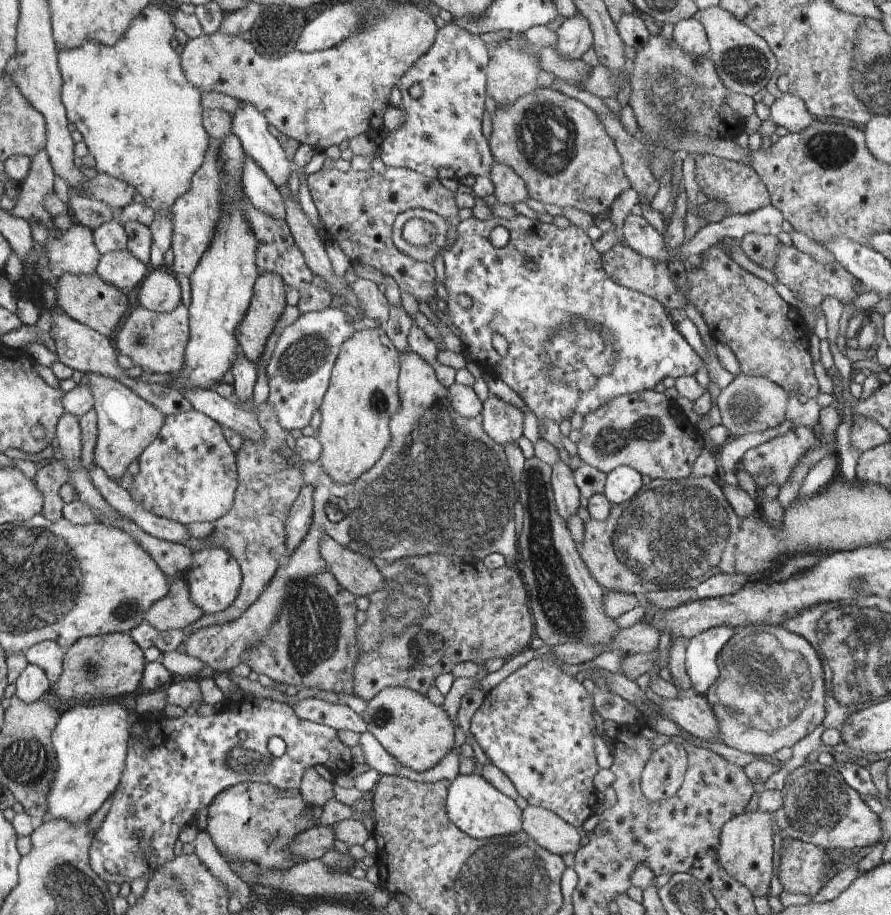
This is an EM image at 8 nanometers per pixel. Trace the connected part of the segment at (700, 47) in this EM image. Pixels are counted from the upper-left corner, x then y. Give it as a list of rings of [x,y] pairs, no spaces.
[[[694,17],[680,20],[675,24],[673,40],[686,52],[690,52],[695,60],[704,59],[711,50],[704,26]]]

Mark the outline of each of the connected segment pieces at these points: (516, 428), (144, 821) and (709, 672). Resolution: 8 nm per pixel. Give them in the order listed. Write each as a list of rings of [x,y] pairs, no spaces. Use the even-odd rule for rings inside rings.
[[[488,396],[480,414],[486,433],[498,444],[518,442],[522,436],[522,410],[498,396]]]
[[[270,698],[259,702],[241,701],[241,704],[230,710],[215,712],[206,717],[198,716],[197,713],[189,716],[186,713],[180,718],[168,718],[162,712],[153,713],[143,721],[146,723],[146,740],[130,740],[129,767],[126,768],[121,787],[114,794],[106,818],[96,831],[91,850],[90,865],[108,884],[122,884],[142,876],[150,877],[157,868],[174,860],[172,848],[178,840],[180,828],[192,822],[196,812],[206,808],[225,788],[238,783],[268,783],[283,791],[298,791],[306,771],[316,764],[325,766],[334,775],[344,774],[352,768],[348,748],[346,758],[342,758],[344,746],[338,740],[336,729],[302,720],[288,703]],[[272,736],[278,736],[286,743],[286,752],[281,757],[268,751],[266,744]],[[131,806],[136,808],[136,812],[130,814],[128,808]]]
[[[717,626],[689,640],[685,648],[685,667],[693,693],[705,695],[712,684],[720,681],[721,654],[736,631],[728,626]]]

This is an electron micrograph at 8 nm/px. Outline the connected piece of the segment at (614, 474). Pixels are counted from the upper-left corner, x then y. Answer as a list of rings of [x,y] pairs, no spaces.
[[[624,465],[616,467],[607,474],[603,494],[609,497],[613,505],[622,504],[643,488],[640,472]]]

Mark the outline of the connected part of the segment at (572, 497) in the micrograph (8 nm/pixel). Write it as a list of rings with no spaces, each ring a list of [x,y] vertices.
[[[563,460],[553,464],[553,492],[556,496],[558,513],[566,518],[574,516],[584,501],[576,484],[574,470]]]

